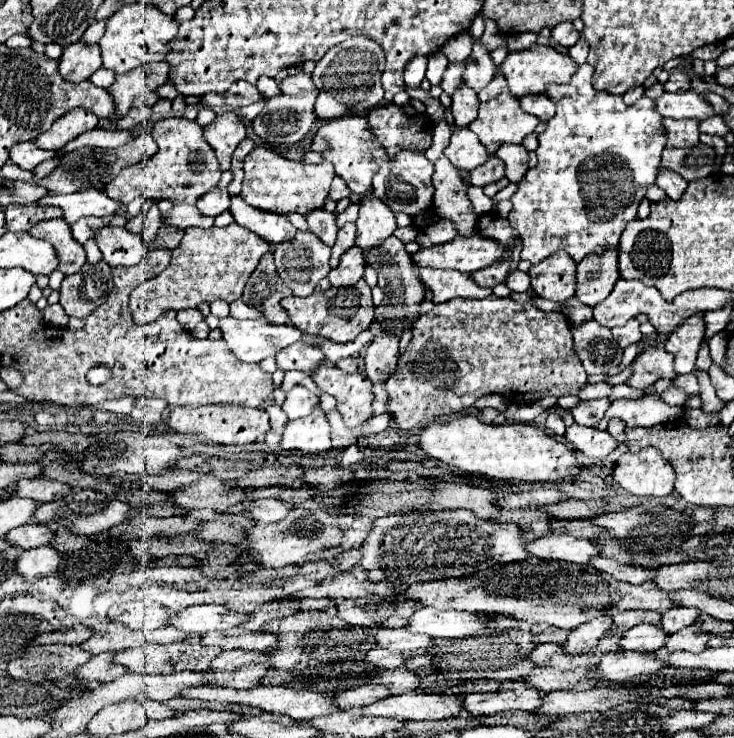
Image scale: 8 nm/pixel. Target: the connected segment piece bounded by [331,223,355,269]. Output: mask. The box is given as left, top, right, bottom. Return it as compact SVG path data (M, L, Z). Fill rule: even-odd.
M349 223L345 225L343 229L339 229L339 235L337 235L337 241L333 245L333 251L331 251L331 269L335 269L339 265L339 259L341 255L351 249L355 245L355 223Z

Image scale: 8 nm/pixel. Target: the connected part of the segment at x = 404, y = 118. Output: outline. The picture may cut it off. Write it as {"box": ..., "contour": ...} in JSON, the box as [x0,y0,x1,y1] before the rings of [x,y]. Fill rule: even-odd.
{"box":[367,103,433,159],"contour":[[[395,103],[377,107],[367,115],[373,135],[395,159],[399,151],[425,151],[431,145],[433,129],[427,115],[417,113],[411,105],[397,107]]]}

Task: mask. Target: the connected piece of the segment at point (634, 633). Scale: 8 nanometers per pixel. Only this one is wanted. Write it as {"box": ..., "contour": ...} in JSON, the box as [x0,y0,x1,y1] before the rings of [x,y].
{"box":[619,625,667,653],"contour":[[[635,625],[627,631],[619,633],[619,645],[627,651],[639,651],[639,653],[651,653],[665,645],[667,633],[661,633],[655,625]]]}

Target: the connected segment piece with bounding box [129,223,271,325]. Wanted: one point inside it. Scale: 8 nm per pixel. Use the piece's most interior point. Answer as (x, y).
(215, 263)

